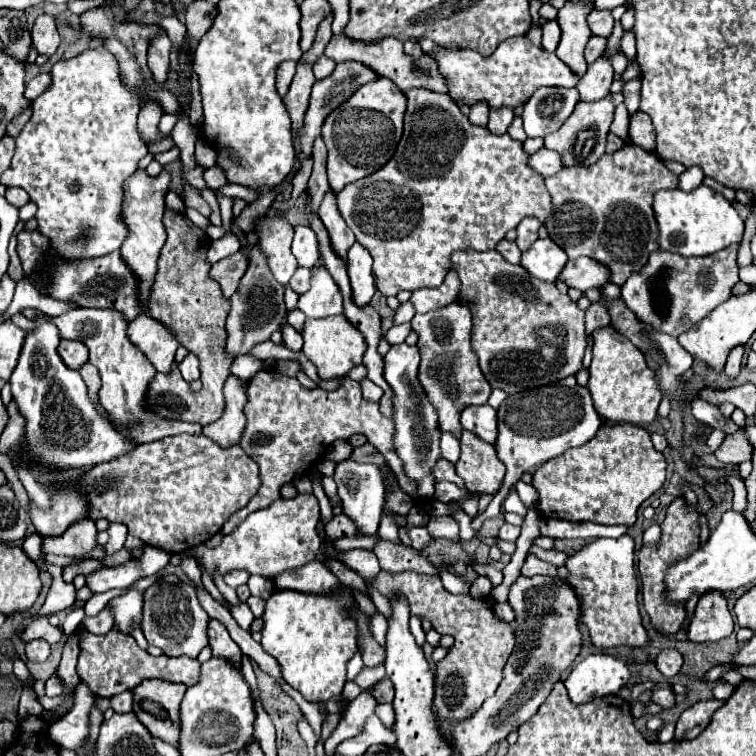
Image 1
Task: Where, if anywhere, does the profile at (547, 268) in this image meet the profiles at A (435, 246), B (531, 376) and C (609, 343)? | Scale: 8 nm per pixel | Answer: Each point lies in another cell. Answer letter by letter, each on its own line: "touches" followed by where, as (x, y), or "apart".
A: apart
B: touches (534, 275)
C: apart

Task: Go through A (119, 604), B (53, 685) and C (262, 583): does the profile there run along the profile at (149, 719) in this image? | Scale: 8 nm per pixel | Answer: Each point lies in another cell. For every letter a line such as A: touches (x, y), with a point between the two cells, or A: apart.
A: apart
B: apart
C: apart

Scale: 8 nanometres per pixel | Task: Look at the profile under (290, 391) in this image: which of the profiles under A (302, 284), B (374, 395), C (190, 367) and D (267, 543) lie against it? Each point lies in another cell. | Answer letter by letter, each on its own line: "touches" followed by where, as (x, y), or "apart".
A: apart
B: touches (364, 396)
C: apart
D: touches (251, 512)

